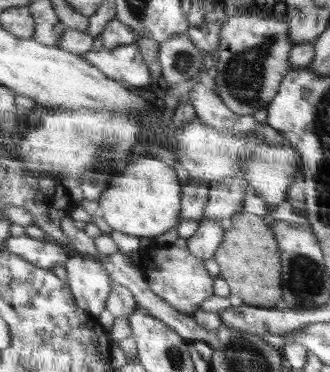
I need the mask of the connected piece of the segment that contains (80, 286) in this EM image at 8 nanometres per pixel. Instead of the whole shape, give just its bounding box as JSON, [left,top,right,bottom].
[65,255,110,317]

